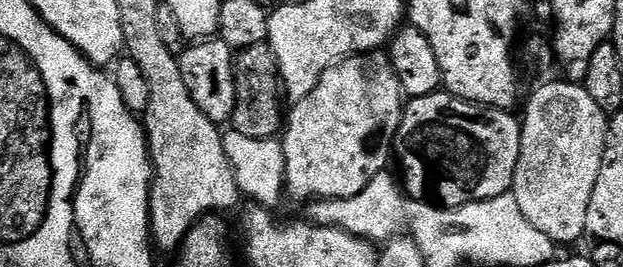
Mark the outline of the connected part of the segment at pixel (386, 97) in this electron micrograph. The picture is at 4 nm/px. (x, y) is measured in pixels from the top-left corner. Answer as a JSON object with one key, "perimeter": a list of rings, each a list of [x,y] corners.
{"perimeter":[[[383,51],[361,52],[332,64],[318,78],[318,86],[314,86],[306,98],[295,101],[291,107],[282,132],[286,158],[284,183],[289,197],[303,202],[354,198],[354,194],[362,194],[373,178],[389,167],[389,149],[388,152],[384,148],[368,149],[372,136],[378,135],[383,128],[395,129],[402,115],[400,83],[394,74],[394,66]]]}

